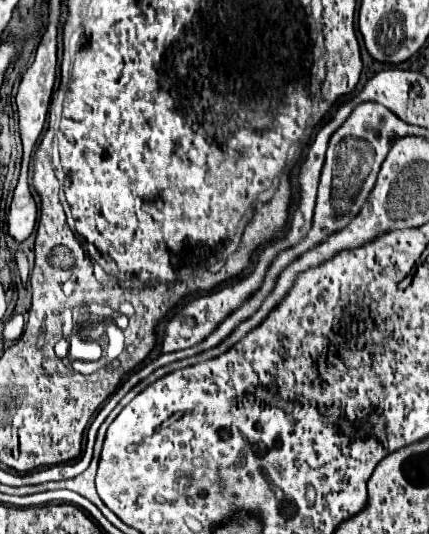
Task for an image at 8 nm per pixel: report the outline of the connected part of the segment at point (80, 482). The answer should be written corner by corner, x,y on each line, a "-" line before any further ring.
93,461
93,463
89,465
89,469
83,471
79,477
73,477
73,479
67,479
67,481
43,483
43,487
47,487
47,491
49,491
49,489
71,489
71,491
87,497
87,499
89,499
91,503
95,503
101,511
105,511
107,507
105,507
103,501
99,499
99,495
97,495
97,491
95,491
95,483
93,483
93,479
95,479
95,469
97,469
97,461

